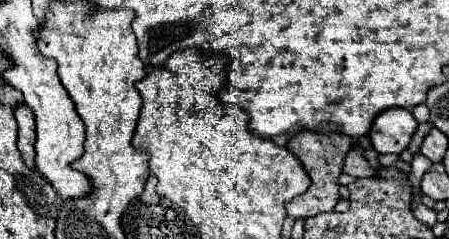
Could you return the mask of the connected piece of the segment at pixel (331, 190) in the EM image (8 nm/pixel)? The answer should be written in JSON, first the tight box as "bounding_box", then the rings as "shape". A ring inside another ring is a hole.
{"bounding_box":[286,130,352,220],"shape":[[[302,130],[298,132],[286,146],[304,166],[304,170],[308,172],[312,184],[310,188],[294,198],[288,204],[288,216],[292,216],[294,220],[306,220],[310,216],[316,216],[320,212],[330,212],[334,210],[338,198],[340,198],[340,184],[338,178],[342,174],[342,166],[344,166],[344,158],[348,154],[348,150],[352,148],[352,138],[344,136],[344,134],[318,134],[318,132],[310,132],[310,130]]]}

